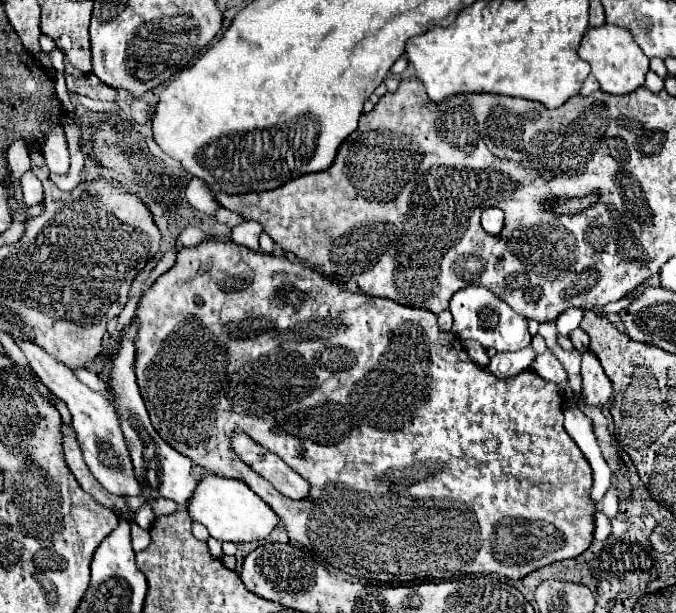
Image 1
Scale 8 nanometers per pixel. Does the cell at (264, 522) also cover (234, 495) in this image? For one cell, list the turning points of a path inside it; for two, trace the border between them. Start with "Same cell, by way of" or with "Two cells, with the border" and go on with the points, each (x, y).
Same cell, by way of (246, 513)

